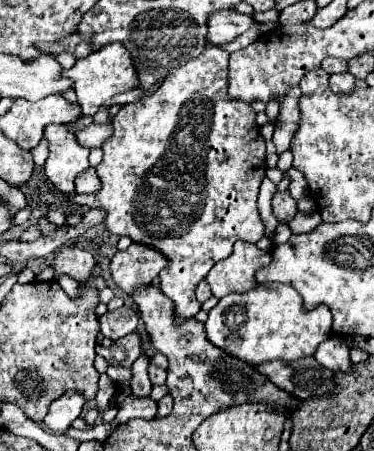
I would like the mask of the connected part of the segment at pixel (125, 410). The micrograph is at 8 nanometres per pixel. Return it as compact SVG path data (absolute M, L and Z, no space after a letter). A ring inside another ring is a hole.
M127 395L125 401L119 405L119 413L115 417L117 423L125 423L131 417L145 417L145 419L153 419L157 415L157 403L151 397L135 397L135 395Z

